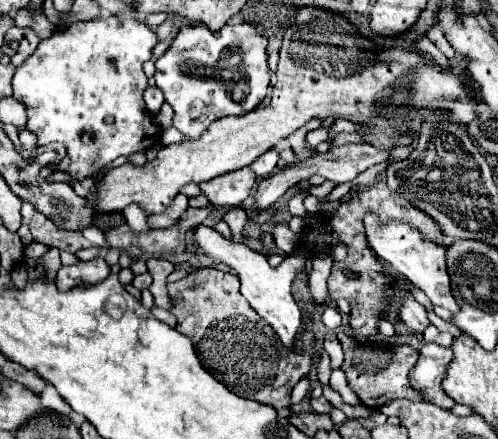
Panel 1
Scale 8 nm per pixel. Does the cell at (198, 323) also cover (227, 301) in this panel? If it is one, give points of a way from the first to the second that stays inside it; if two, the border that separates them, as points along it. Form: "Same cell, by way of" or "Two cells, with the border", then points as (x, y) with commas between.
Same cell, by way of (212, 312)

